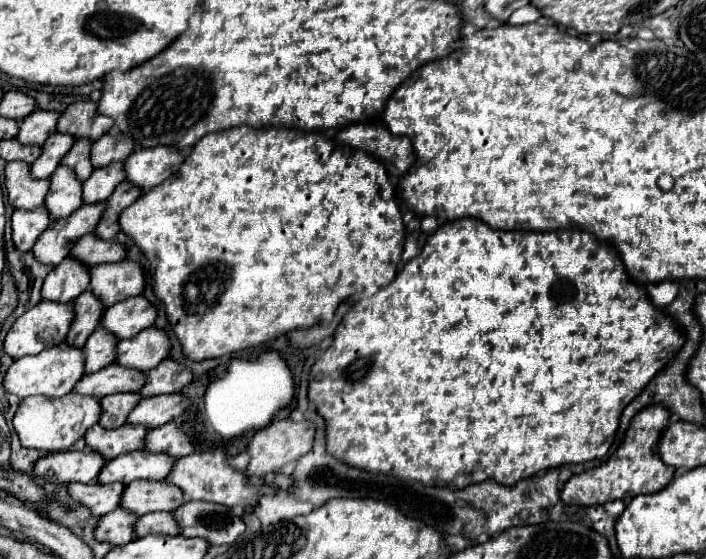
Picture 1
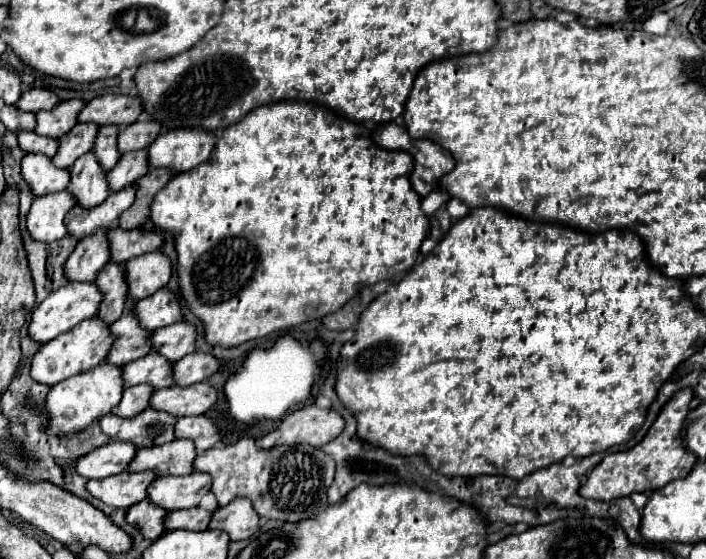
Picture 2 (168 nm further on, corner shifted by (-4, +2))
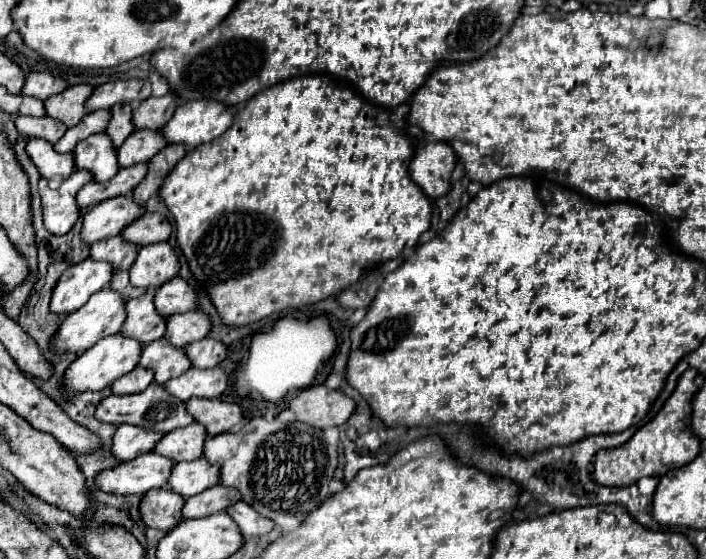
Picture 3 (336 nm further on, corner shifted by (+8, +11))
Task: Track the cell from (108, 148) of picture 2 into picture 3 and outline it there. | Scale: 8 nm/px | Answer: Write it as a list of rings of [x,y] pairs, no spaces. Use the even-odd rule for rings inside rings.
[[[117,104],[111,108],[111,120],[105,128],[105,134],[111,138],[113,146],[119,148],[123,144],[123,140],[133,132],[133,124],[131,124],[131,106],[129,104]]]

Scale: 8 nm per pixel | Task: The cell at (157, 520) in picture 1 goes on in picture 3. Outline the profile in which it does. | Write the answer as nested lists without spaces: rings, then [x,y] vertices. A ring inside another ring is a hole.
[[[217,484],[213,488],[207,488],[201,494],[187,498],[181,508],[181,514],[183,518],[205,518],[225,510],[229,504],[235,504],[237,500],[241,500],[241,494],[235,488]]]

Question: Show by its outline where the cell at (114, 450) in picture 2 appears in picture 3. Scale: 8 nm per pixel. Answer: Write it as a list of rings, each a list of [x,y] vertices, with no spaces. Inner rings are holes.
[[[121,424],[113,434],[111,444],[111,456],[119,462],[133,460],[139,454],[147,454],[153,450],[153,446],[163,438],[161,432],[147,432],[137,426]]]

